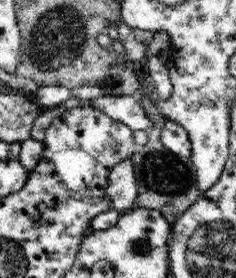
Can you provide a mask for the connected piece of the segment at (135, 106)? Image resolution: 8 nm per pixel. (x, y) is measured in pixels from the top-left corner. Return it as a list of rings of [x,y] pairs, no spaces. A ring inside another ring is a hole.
[[[102,95],[91,100],[92,107],[104,114],[118,119],[126,126],[135,130],[148,131],[153,127],[153,122],[146,116],[143,106],[140,104],[140,97],[125,95]]]

